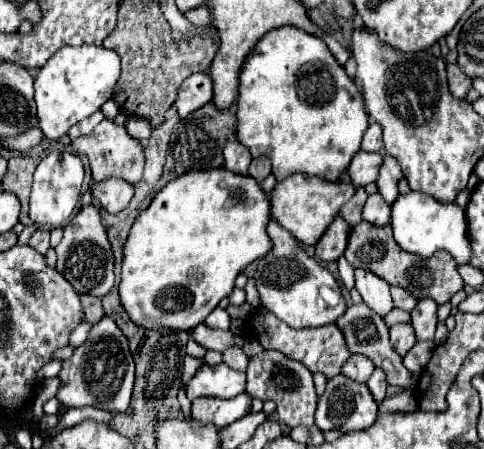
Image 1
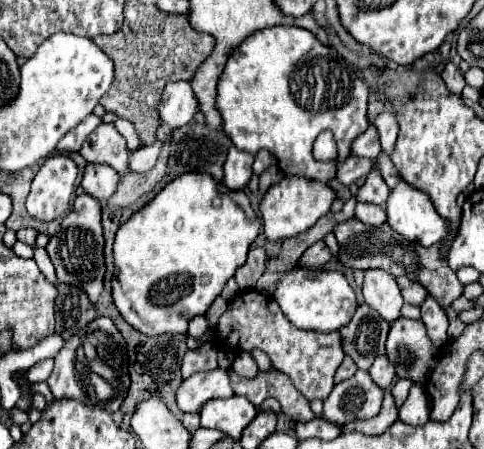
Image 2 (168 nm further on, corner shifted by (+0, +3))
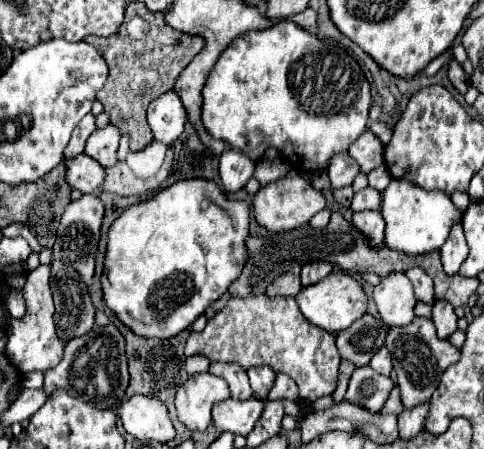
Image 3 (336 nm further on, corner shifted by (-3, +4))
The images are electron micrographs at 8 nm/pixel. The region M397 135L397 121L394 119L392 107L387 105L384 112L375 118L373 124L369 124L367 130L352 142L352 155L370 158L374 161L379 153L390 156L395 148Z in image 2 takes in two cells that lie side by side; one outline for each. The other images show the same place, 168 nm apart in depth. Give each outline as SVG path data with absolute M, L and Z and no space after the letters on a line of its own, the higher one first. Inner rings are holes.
M387 105L384 112L381 112L381 114L375 118L373 125L377 127L380 136L380 154L390 156L395 148L395 142L398 135L398 125L396 119L394 119L392 107Z
M369 124L367 130L352 142L351 151L352 155L370 158L375 161L379 153L381 153L380 136L377 127Z

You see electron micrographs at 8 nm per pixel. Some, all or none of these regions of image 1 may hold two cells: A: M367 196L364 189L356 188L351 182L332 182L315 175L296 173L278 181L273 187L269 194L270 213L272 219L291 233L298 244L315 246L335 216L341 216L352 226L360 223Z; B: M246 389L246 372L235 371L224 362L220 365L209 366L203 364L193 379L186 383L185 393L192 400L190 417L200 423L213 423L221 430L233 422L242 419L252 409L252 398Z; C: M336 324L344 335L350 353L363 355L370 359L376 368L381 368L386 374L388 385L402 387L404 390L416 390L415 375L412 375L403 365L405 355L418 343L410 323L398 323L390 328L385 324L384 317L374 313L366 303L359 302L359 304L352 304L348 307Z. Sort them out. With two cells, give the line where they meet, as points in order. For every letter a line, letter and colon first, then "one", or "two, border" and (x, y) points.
A: two, border (356, 188), (354, 195), (338, 211), (338, 215)
B: two, border (244, 392), (240, 392), (228, 399), (199, 396), (192, 400)
C: two, border (390, 328), (390, 344), (402, 358)

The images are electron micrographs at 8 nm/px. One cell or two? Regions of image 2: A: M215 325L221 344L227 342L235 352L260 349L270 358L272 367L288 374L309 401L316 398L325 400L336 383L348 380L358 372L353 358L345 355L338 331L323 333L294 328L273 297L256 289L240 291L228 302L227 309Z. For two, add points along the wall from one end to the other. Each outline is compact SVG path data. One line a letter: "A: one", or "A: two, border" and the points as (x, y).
A: two, border (345, 355), (334, 373), (333, 379), (336, 382)

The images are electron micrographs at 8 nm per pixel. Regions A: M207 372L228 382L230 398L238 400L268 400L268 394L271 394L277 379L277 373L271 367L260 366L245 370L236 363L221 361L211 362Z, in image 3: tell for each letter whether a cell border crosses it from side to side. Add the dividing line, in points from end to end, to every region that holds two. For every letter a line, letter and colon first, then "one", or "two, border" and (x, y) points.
A: two, border (247, 370), (246, 374), (254, 397)

